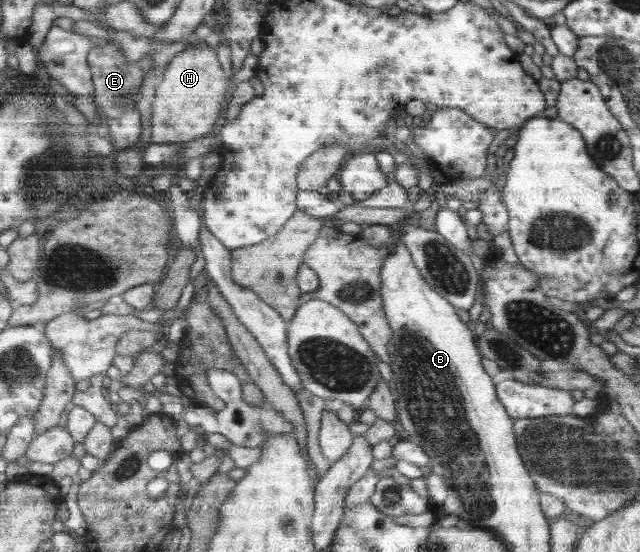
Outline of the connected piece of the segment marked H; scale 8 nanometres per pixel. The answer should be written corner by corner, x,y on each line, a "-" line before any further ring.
198,47
176,54
168,64
152,104
152,144
182,144
212,133
226,93
226,75
212,48

